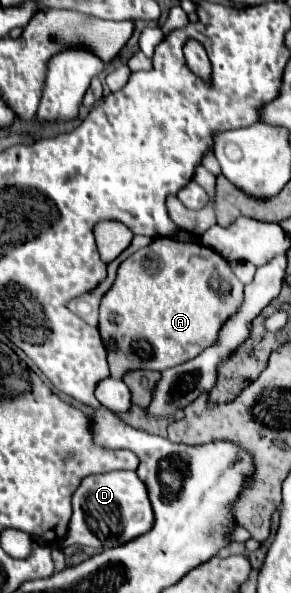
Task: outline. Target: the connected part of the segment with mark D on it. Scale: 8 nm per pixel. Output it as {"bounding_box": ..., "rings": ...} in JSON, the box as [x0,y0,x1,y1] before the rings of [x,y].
{"bounding_box":[62,470,154,548],"rings":[[[112,470],[86,476],[72,496],[72,508],[74,514],[62,546],[80,544],[92,548],[112,548],[148,532],[154,524],[146,486],[136,472],[130,470]]]}

